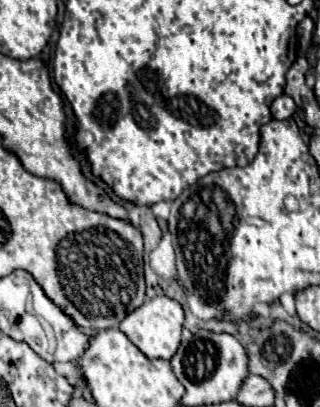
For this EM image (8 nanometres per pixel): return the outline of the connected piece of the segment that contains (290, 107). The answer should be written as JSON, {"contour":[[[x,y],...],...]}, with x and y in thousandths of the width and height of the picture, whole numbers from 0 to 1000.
{"contour":[[[875,233],[869,246],[850,251],[850,285],[863,295],[888,295],[888,290],[906,290],[925,273],[925,256],[919,246],[894,233]]]}

